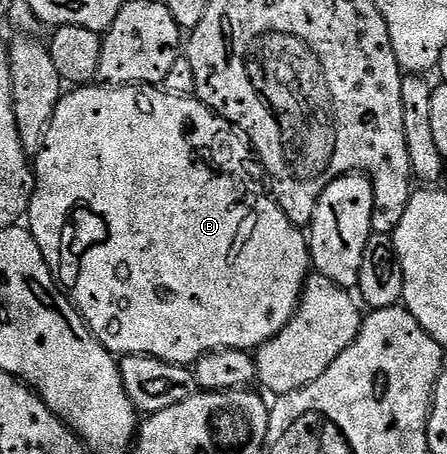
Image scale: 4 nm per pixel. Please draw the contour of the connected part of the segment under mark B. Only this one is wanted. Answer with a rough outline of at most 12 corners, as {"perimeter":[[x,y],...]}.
{"perimeter":[[158,86],[67,91],[28,230],[115,357],[257,350],[308,236]]}

